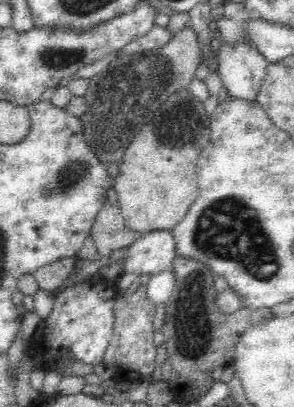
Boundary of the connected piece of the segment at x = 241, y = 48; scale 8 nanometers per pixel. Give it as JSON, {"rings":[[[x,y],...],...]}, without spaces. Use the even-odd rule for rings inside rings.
{"rings":[[[239,42],[234,46],[222,45],[217,60],[223,94],[229,99],[255,101],[265,81],[265,56],[255,46]]]}

